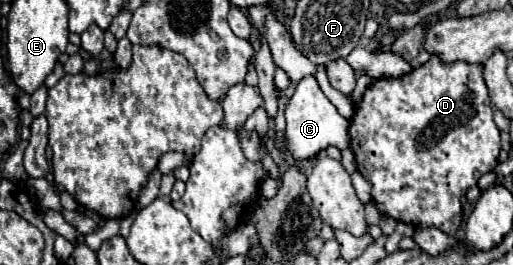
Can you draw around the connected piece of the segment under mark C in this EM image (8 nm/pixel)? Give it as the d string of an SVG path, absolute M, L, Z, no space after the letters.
M307 76L295 86L295 94L291 96L285 108L285 120L287 120L287 148L299 162L315 158L329 144L335 144L339 150L349 148L349 120L345 120L337 112L337 108L327 100L315 76Z

